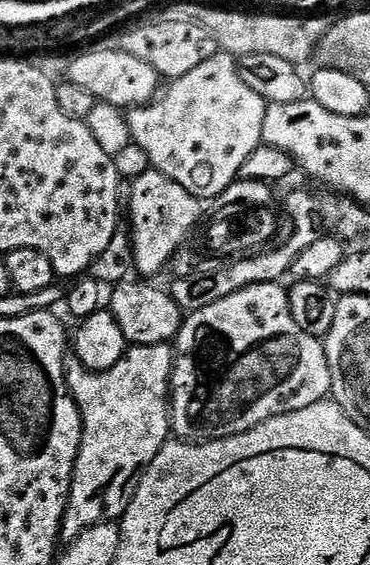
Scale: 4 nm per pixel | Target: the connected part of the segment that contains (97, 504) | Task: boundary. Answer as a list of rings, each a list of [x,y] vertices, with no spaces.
[[[169,344],[136,345],[124,354],[116,367],[103,373],[83,369],[77,359],[67,364],[66,381],[82,413],[82,449],[74,464],[70,501],[62,520],[60,537],[63,542],[73,543],[85,529],[103,525],[105,521],[117,522],[128,511],[138,490],[139,474],[152,459],[156,459],[172,433],[172,374],[175,360],[175,350]]]

